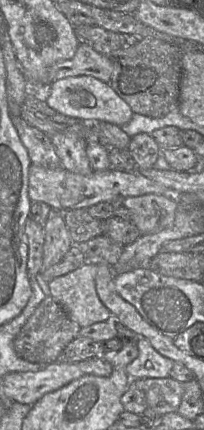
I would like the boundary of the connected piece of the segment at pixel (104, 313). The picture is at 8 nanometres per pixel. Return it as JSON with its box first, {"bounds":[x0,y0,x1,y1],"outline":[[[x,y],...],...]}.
{"bounds":[48,262,112,328],"outline":[[[86,262],[80,268],[48,283],[50,296],[81,328],[107,321],[112,317],[112,313],[102,303],[96,291],[97,270],[98,264]]]}

